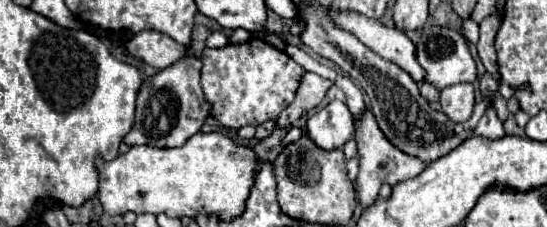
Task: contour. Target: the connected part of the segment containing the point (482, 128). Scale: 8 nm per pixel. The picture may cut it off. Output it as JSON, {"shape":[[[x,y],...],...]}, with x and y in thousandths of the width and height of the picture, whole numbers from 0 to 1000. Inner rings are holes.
{"shape":[[[901,471],[890,480],[890,498],[883,507],[883,524],[876,533],[876,551],[868,559],[865,586],[872,604],[887,604],[887,612],[898,612],[898,621],[909,621],[909,612],[920,612],[923,604],[920,542],[909,524],[909,498],[905,498]]]}

